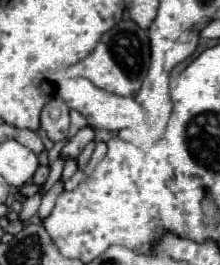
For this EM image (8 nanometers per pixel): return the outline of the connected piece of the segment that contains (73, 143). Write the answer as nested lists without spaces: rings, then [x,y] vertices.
[[[86,126],[86,128],[82,128],[76,136],[72,136],[72,138],[66,142],[66,146],[62,148],[60,156],[62,156],[64,160],[68,160],[68,158],[78,158],[80,152],[82,152],[82,148],[84,148],[90,140],[94,140],[94,130],[92,130],[90,126]]]

